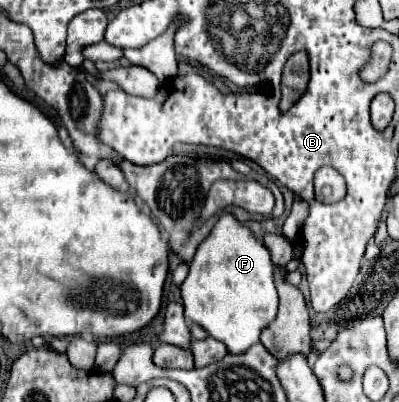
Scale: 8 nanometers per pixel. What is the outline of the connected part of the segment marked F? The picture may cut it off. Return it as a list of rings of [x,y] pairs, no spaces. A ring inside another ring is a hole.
[[[222,213],[210,235],[198,245],[190,273],[180,285],[184,315],[204,327],[210,337],[222,341],[230,353],[246,351],[260,341],[260,331],[278,311],[278,295],[272,277],[268,249],[232,213]]]

